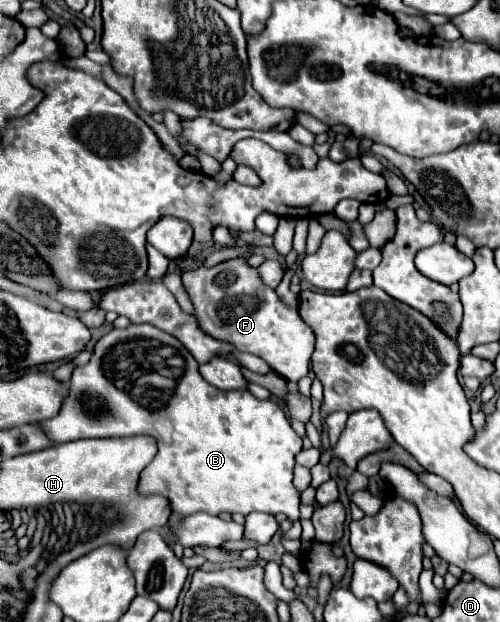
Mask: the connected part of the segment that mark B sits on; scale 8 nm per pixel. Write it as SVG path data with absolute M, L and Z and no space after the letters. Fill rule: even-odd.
M141 323L125 329L113 329L97 341L91 361L73 371L69 395L63 401L59 415L39 425L43 425L43 433L47 433L55 443L95 437L153 437L159 451L143 469L137 489L139 495L161 493L167 497L177 517L189 517L199 511L211 515L219 515L223 511L241 515L261 511L271 515L285 513L289 519L299 521L299 493L291 479L295 455L301 451L301 437L291 429L285 411L273 399L255 399L247 389L243 395L237 395L241 391L219 391L201 377L197 367L195 357L185 349L185 345L179 343L177 337L171 337L171 333L155 329L155 325ZM127 349L147 349L147 355L165 357L157 371L163 371L163 377L173 379L175 387L163 409L151 411L141 407L105 377L103 367L97 373L97 357L103 361L111 351L119 353ZM83 395L101 399L107 411L91 413L81 409ZM169 423L173 429L171 443Z

